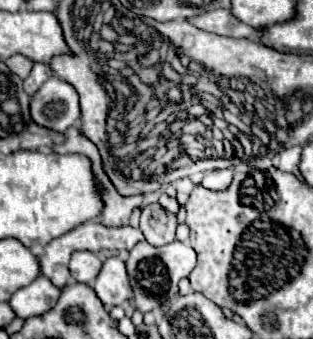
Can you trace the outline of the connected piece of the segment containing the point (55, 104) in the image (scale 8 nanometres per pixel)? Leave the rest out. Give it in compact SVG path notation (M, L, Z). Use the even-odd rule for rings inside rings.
M48 78L30 102L30 112L36 124L56 132L66 132L80 122L78 92L60 78Z

